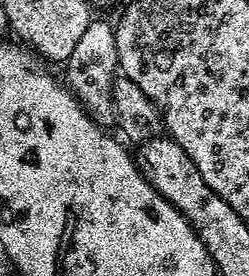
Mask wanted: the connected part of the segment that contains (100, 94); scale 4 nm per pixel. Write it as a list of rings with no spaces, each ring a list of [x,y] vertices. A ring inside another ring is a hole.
[[[92,18],[82,38],[75,43],[73,53],[62,64],[63,83],[84,111],[92,117],[95,124],[101,126],[115,125],[116,99],[112,97],[114,81],[118,75],[118,54],[116,53],[116,30],[111,23]]]

